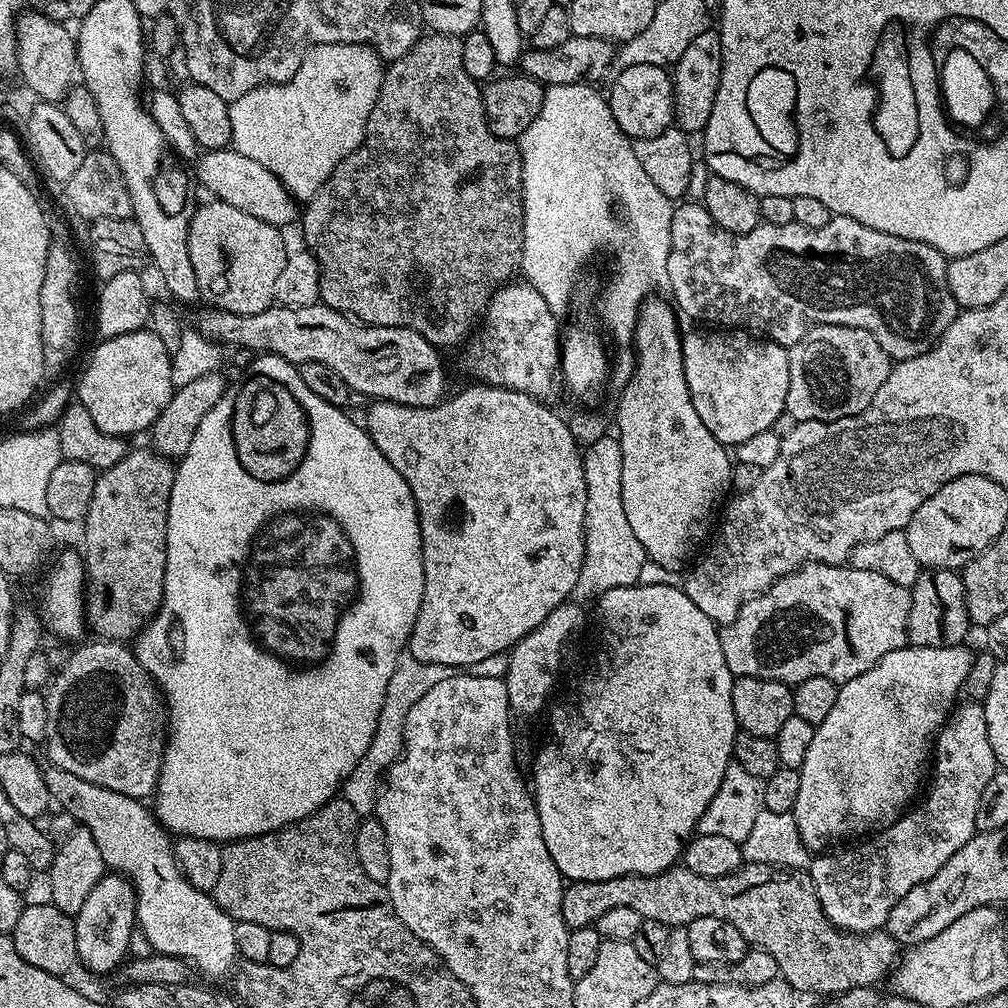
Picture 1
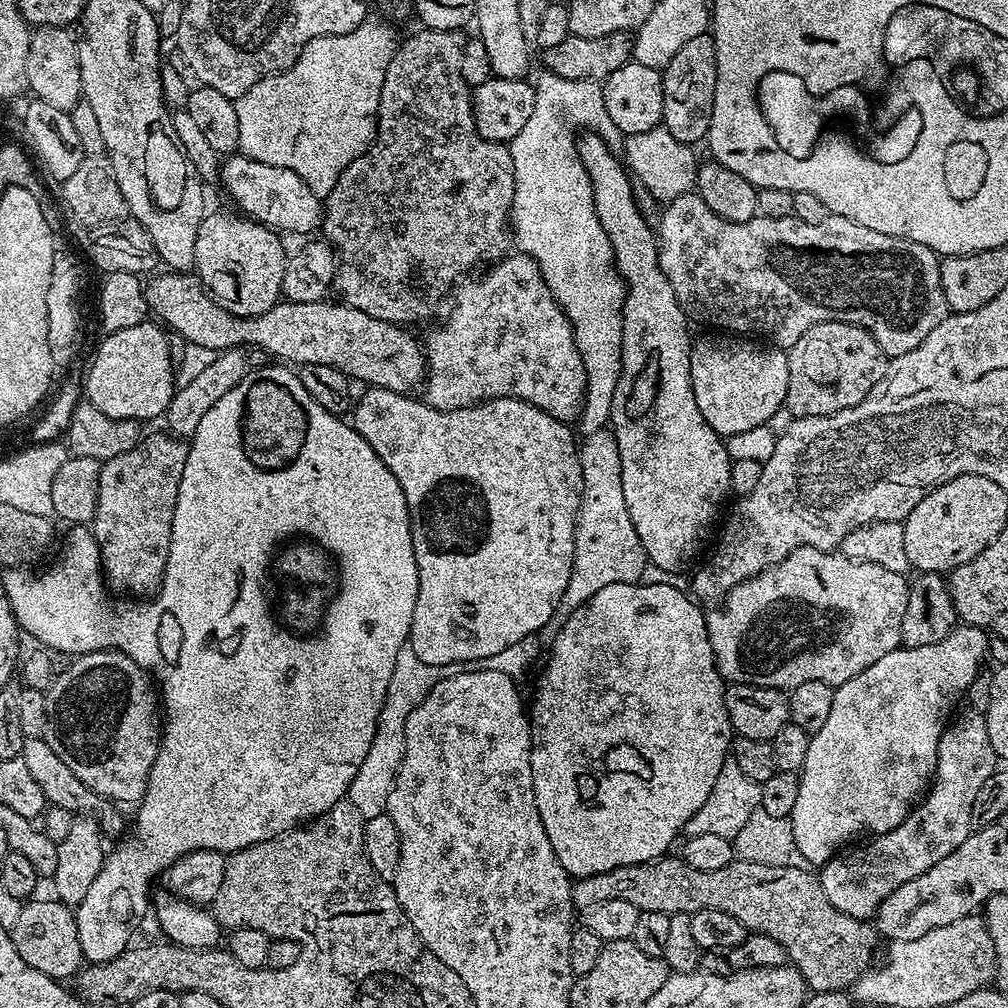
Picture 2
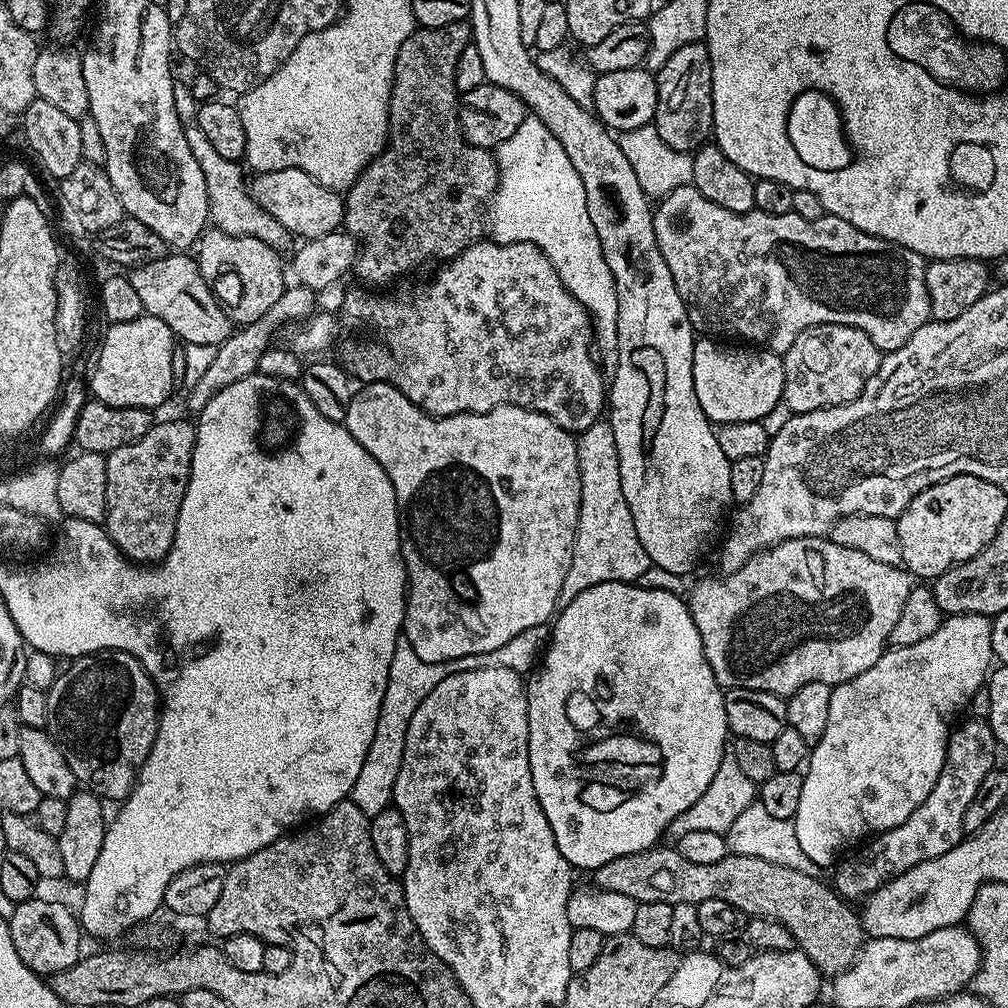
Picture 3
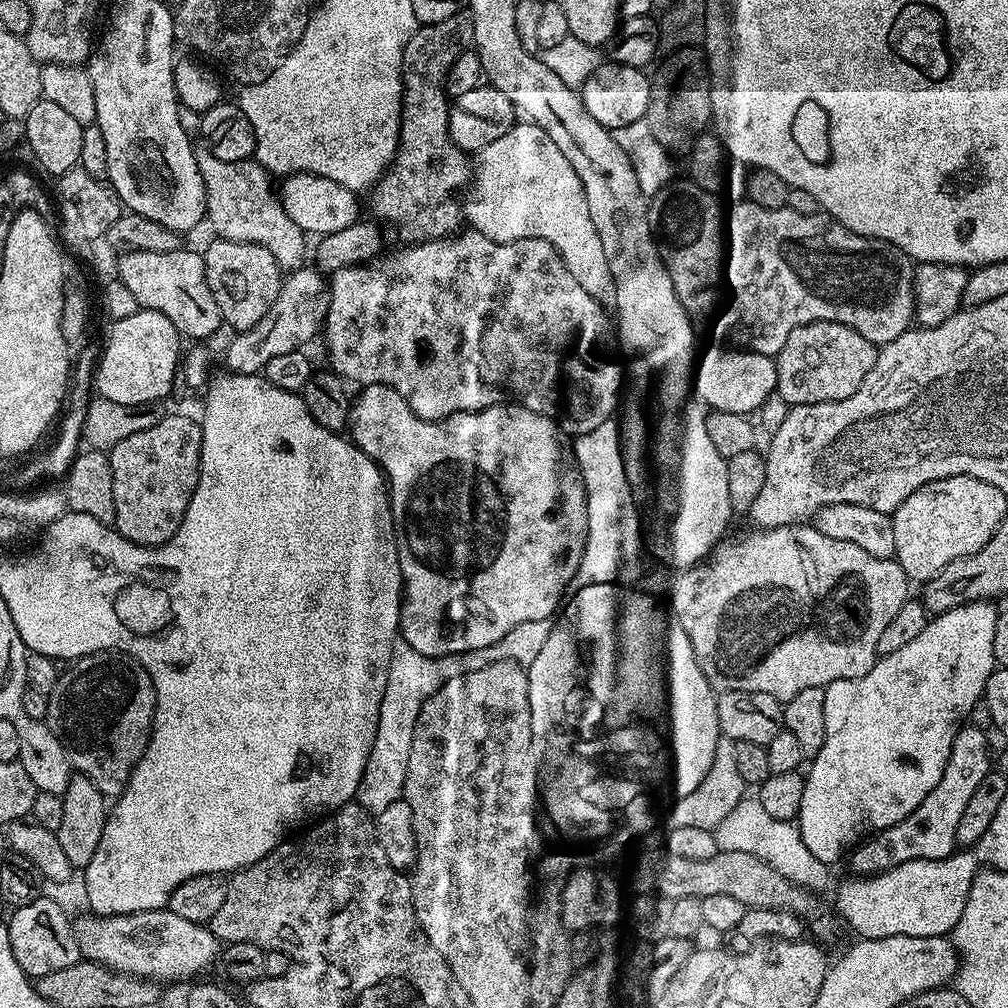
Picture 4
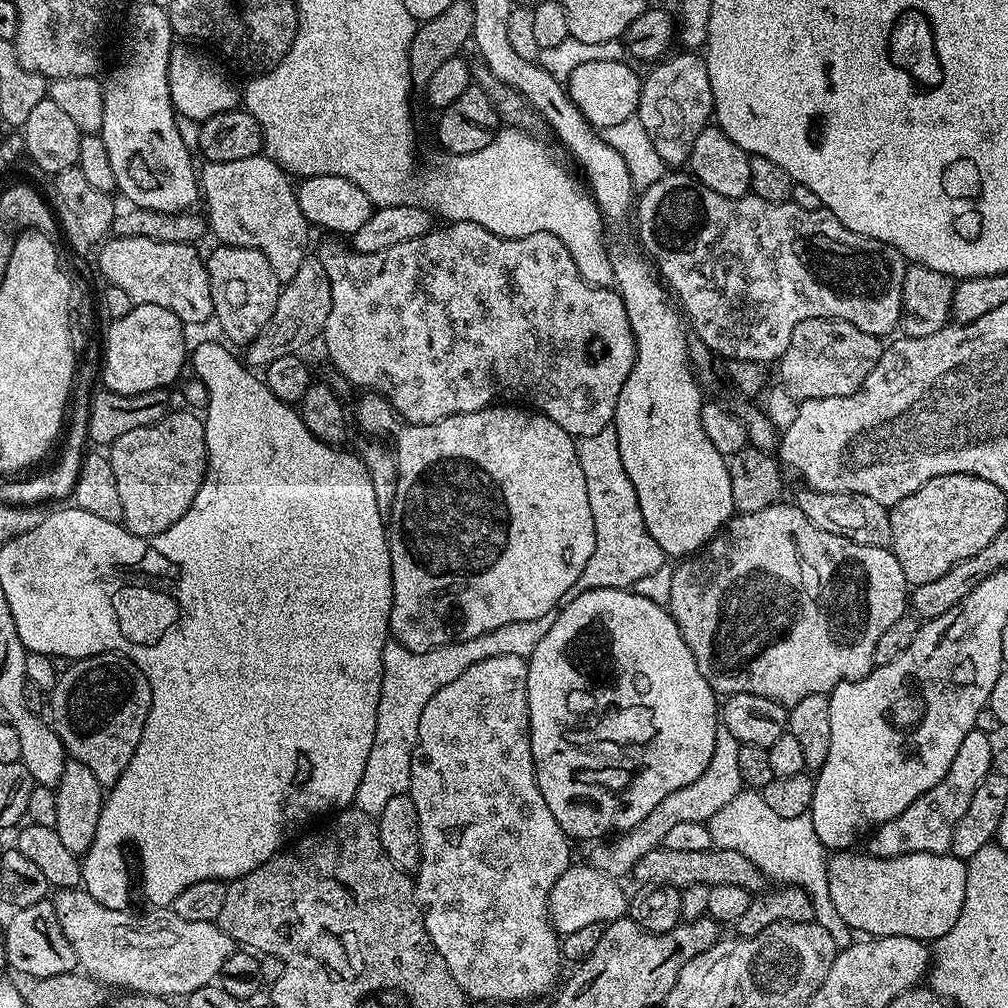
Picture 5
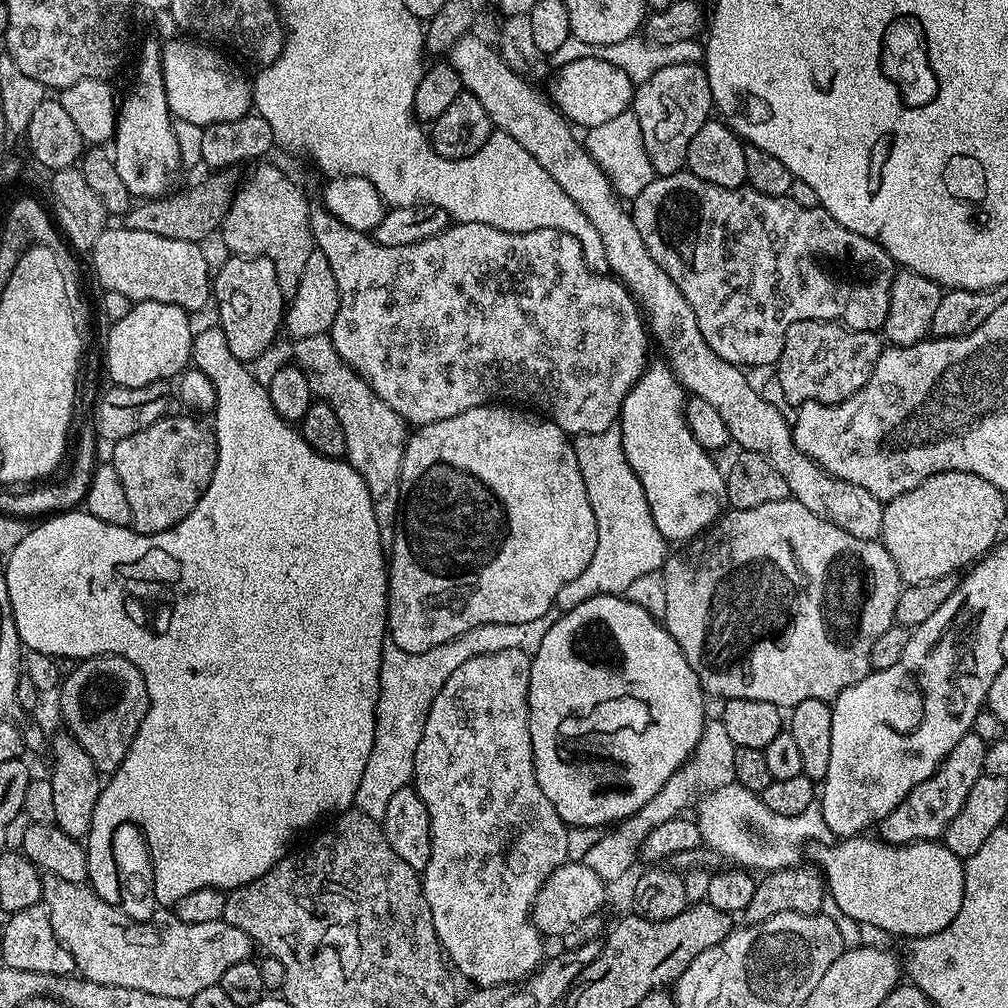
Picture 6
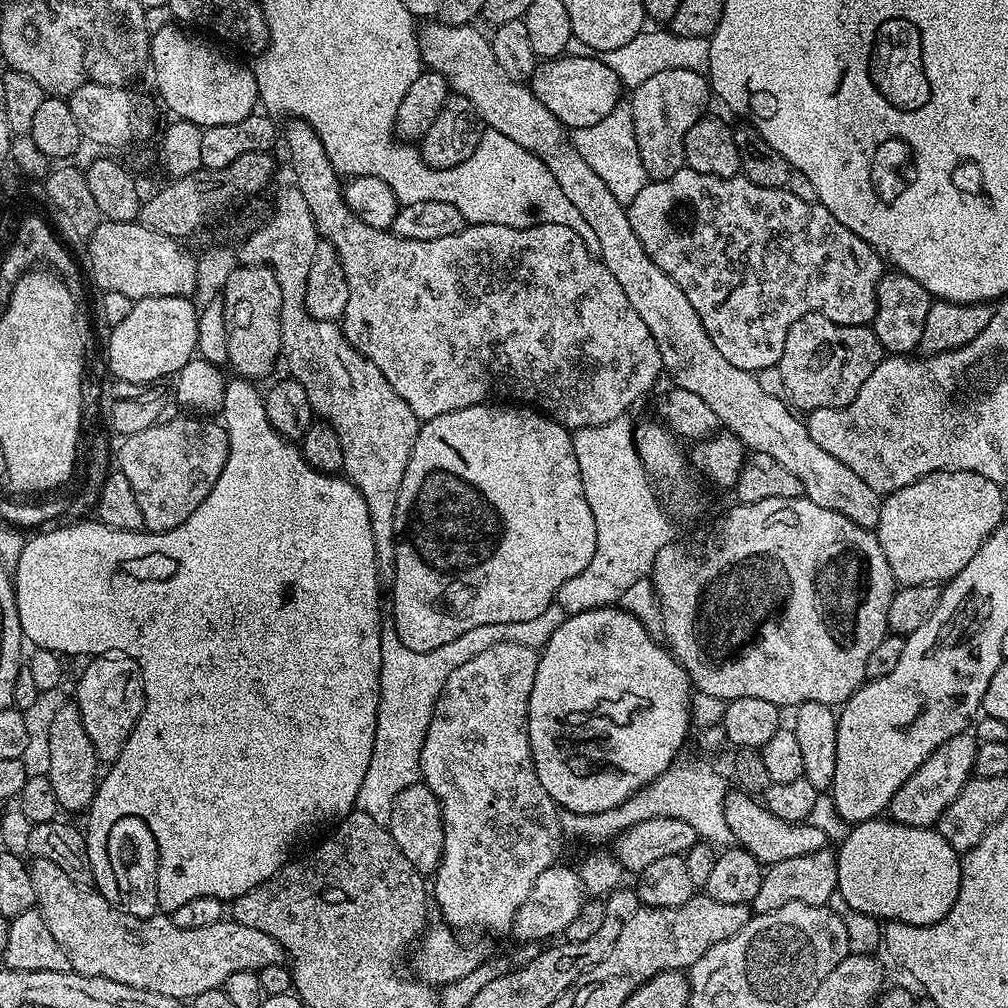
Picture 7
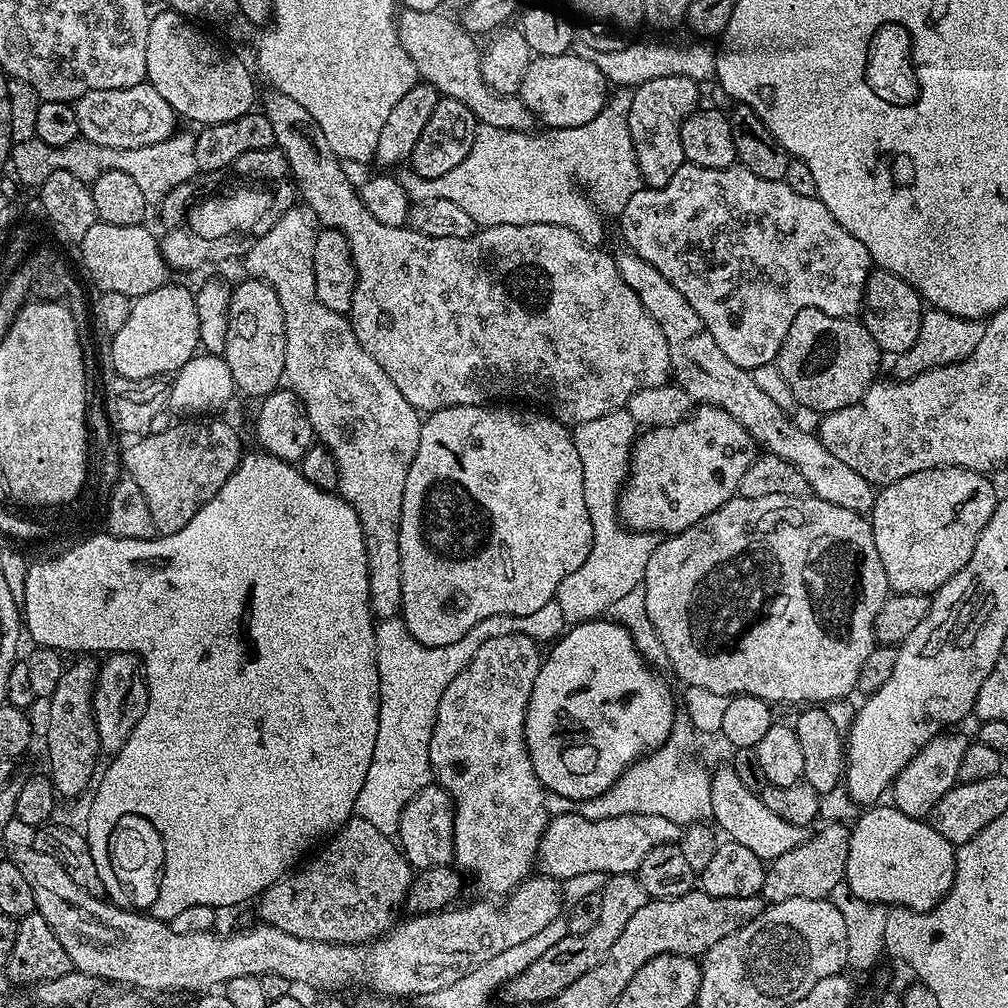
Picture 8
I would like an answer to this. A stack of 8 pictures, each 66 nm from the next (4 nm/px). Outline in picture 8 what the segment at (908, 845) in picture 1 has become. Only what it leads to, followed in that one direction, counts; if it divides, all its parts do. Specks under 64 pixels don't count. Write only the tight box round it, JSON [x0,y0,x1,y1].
[891,730,970,820]

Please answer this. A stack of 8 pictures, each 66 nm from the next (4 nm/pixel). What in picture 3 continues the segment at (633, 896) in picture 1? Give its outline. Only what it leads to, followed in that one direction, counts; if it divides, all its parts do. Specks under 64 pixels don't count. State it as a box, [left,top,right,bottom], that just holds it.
[595,846,866,978]

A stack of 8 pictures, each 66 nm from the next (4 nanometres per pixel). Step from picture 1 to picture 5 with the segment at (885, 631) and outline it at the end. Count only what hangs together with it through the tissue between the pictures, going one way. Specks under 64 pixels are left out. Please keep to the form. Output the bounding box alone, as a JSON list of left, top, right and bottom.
[666,503,910,706]

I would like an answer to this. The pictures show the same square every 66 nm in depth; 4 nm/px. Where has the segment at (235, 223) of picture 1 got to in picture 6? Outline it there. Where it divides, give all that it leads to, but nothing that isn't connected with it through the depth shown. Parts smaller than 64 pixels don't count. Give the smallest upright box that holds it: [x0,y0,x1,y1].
[214,256,286,362]

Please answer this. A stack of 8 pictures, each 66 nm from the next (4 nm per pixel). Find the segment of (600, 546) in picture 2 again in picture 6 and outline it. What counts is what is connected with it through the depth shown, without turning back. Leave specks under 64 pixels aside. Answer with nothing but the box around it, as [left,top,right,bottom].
[555,426,670,610]

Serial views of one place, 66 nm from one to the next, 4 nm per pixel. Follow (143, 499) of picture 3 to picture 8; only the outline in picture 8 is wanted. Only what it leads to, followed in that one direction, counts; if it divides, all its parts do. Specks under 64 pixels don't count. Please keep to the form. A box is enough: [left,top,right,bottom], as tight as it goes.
[123,418,242,536]

